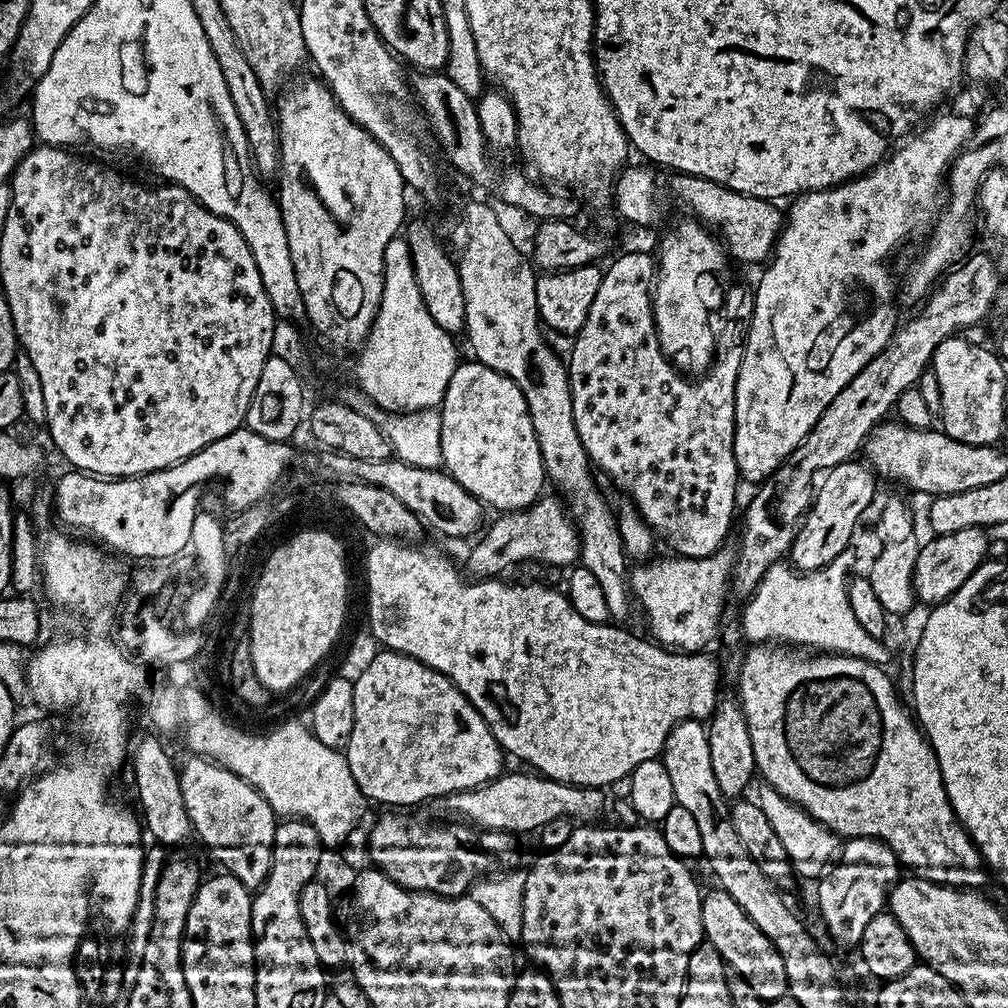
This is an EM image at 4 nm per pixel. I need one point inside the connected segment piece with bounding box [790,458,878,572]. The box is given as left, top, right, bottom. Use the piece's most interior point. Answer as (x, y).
(825, 532)

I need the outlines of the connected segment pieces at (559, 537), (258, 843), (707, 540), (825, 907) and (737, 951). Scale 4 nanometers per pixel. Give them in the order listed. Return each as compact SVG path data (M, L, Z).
M541 495L529 508L497 515L488 533L477 542L468 556L467 575L473 580L487 580L501 575L503 568L520 564L523 560L537 560L540 564L577 563L580 555L580 533L566 511L565 505L555 495Z
M188 758L179 769L180 784L186 814L192 831L212 851L227 875L238 878L249 890L258 890L270 874L272 847L278 817L272 807L238 774L203 758Z
M628 252L620 256L600 277L598 294L594 294L594 303L590 306L590 314L586 314L586 322L582 330L577 332L572 344L572 357L567 357L566 367L568 369L568 385L572 395L574 406L574 426L578 430L578 438L586 450L589 461L597 469L600 468L620 488L628 491L628 496L633 500L635 511L640 513L641 518L648 523L657 537L660 536L672 547L671 551L678 556L709 556L719 552L725 547L728 531L732 528L732 511L736 508L736 459L734 458L734 426L736 425L736 383L738 382L738 370L740 369L739 355L721 351L718 360L724 363L724 372L708 370L695 379L689 378L681 372L671 360L665 356L660 349L656 323L652 313L652 289L656 275L657 261L652 260L644 252Z
M871 836L849 837L841 845L839 860L840 864L819 879L816 900L829 934L840 945L854 948L870 919L885 909L890 887L900 878L900 863L888 844Z
M723 890L715 891L709 896L707 893L702 900L702 926L707 943L712 944L718 954L722 954L725 965L731 971L742 974L742 978L746 978L746 982L754 986L758 998L767 1002L785 995L788 991L786 969L782 967L782 958L778 950L774 950L770 938L766 938L766 934L762 934L762 930L758 930L758 926L750 922L742 906L738 906L738 902L730 898L730 894Z

